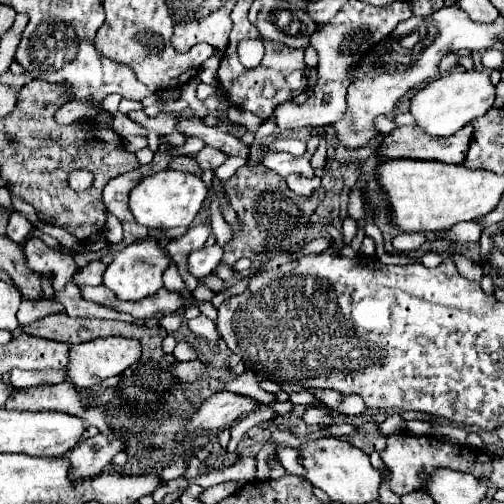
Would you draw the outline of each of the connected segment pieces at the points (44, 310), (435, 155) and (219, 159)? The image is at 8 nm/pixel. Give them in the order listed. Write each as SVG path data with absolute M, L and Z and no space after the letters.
M41 298L41 302L23 300L21 306L19 306L19 312L17 312L17 320L19 320L19 324L29 324L29 322L35 322L43 316L61 314L61 312L65 312L63 304L59 304L55 300L49 300L49 298Z
M399 126L383 140L379 152L387 158L415 158L463 164L471 138L473 126L465 126L449 138L433 138L423 130L417 130L417 126Z
M205 146L197 154L193 154L191 158L195 158L195 162L201 166L201 170L215 170L227 160L227 156L221 150L211 148L211 146Z

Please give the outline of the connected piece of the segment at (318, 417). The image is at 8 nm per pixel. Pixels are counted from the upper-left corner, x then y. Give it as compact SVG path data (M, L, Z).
M309 408L303 414L303 420L307 424L319 424L319 426L331 426L333 424L333 416L327 414L325 408Z

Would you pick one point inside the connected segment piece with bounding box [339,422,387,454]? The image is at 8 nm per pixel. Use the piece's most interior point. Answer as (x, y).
(367, 437)

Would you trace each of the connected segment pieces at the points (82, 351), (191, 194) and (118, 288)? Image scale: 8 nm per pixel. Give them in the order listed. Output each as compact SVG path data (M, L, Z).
M109 336L109 338L97 338L91 342L75 344L69 352L69 378L77 388L91 388L111 376L121 374L125 368L133 366L141 358L141 342L135 338L123 338L123 336Z
M163 170L153 176L147 176L131 190L129 208L137 224L147 228L187 228L197 212L201 210L203 200L207 198L207 186L197 174L185 174L177 170Z
M153 236L139 238L113 256L113 262L105 270L105 286L113 290L119 300L135 302L163 288L161 276L169 266L171 266L171 258L165 254L165 250L159 246L159 242Z

